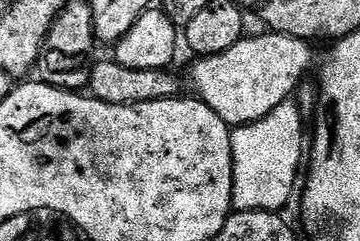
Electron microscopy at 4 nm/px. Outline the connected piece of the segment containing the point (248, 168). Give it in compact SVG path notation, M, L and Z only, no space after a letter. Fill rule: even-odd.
M288 100L278 104L263 119L232 129L233 196L231 205L236 211L279 212L290 200L291 193L295 190L295 181L298 178L300 181L301 167L305 162L303 118L305 114L300 110L298 101ZM299 165L301 165L300 170Z

